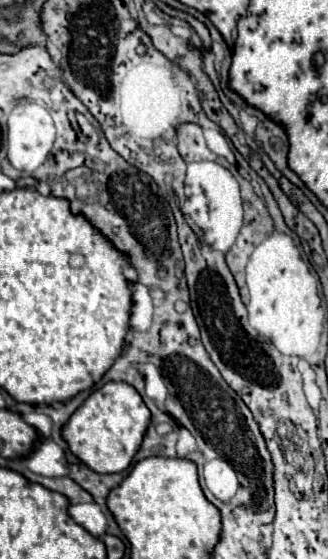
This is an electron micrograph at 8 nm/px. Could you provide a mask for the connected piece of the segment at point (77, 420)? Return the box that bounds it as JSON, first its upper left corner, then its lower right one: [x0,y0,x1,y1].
[61,382,151,472]

